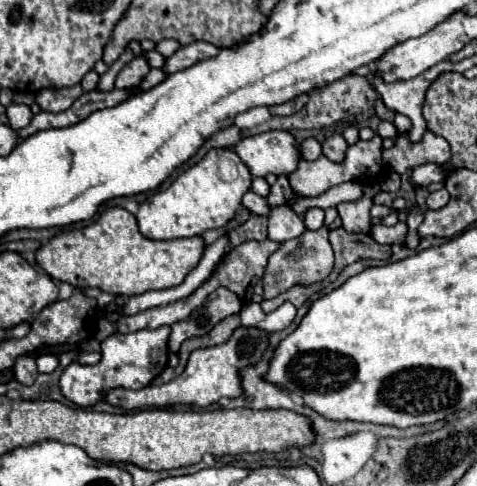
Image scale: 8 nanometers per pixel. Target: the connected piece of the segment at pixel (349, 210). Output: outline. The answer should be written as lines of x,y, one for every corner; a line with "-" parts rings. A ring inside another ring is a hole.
365,184
365,196
357,202
337,204
339,218
343,220
343,228
347,232
369,232
371,216
369,210
373,206
373,196
379,192
379,184

